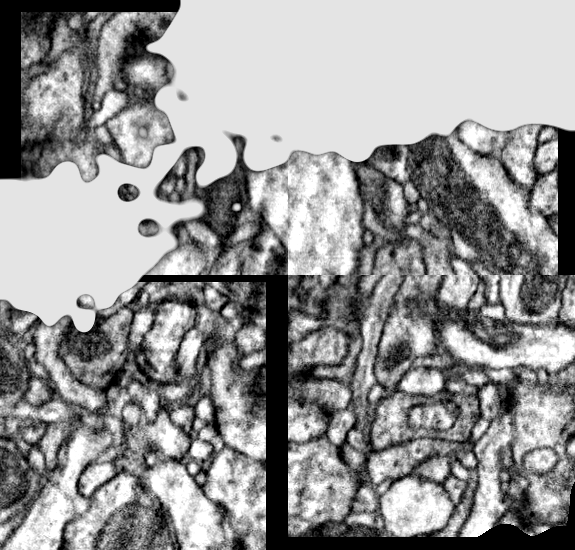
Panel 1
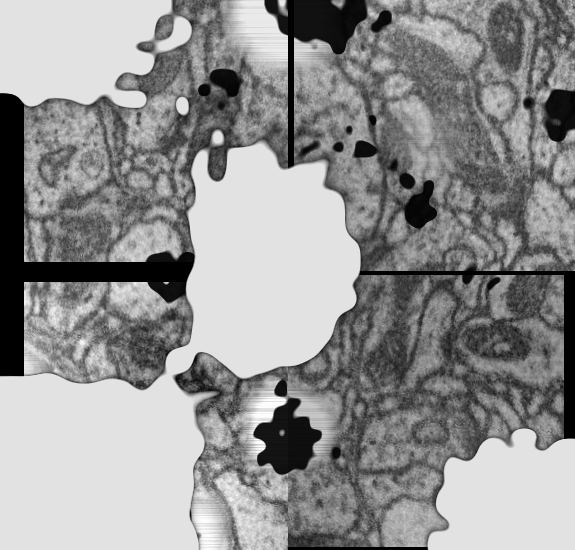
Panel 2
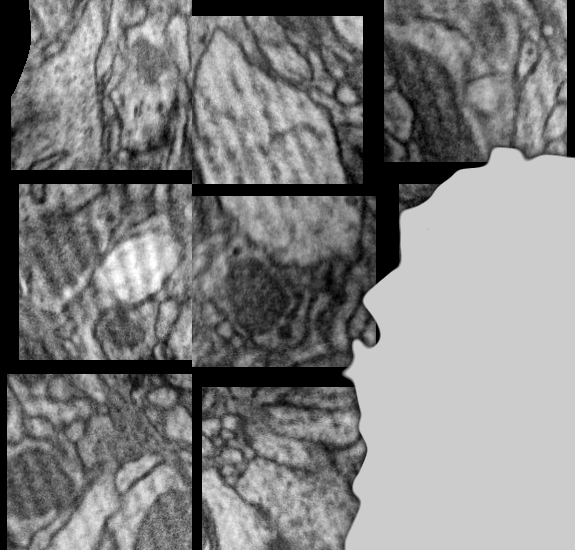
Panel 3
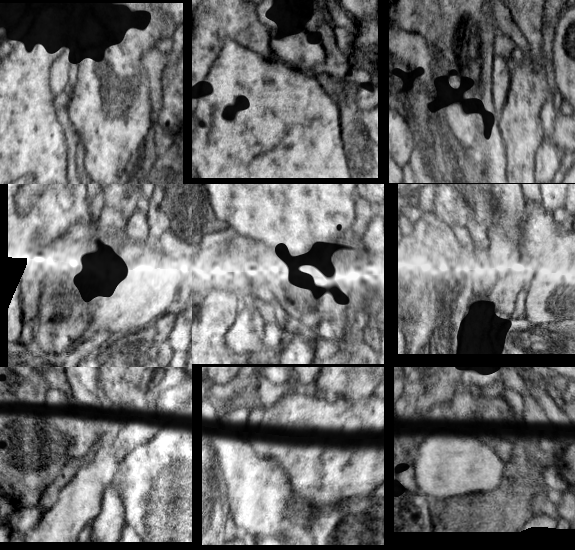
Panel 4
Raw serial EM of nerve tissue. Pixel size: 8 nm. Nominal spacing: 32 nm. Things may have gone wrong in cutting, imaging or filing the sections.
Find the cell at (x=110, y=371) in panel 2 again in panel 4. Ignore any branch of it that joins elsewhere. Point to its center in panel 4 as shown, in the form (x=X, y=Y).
(x=82, y=374)

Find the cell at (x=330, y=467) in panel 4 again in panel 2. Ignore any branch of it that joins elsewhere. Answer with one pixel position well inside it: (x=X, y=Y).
(x=303, y=492)

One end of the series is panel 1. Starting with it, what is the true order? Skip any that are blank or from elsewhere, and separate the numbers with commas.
1, 3, 2, 4

